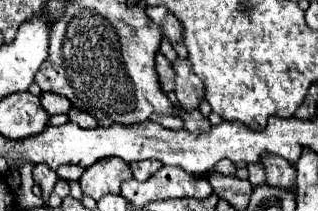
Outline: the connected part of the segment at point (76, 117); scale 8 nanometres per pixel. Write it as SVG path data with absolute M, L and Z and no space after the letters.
M71 107L71 111L67 111L67 117L69 117L69 121L71 123L75 123L75 125L79 125L79 127L97 127L97 119L93 117L93 115L89 115L89 113L85 113L85 111L77 111L75 107Z

